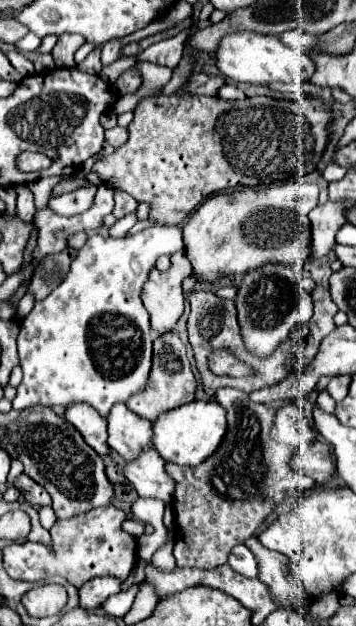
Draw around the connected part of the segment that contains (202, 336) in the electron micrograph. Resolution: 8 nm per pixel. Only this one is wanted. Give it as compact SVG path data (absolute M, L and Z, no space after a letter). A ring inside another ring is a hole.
M191 291L189 293L189 305L191 305L191 313L189 313L189 319L187 319L187 331L189 331L189 343L193 347L193 353L195 353L195 361L197 361L197 369L201 373L201 381L203 381L203 389L205 393L213 395L219 387L235 387L235 389L241 389L245 393L249 391L255 391L255 389L261 389L273 381L279 381L279 379L269 379L271 375L279 375L279 367L277 371L271 369L271 361L265 357L265 359L259 359L255 357L253 353L247 351L247 347L243 345L243 339L241 339L241 329L239 329L239 321L237 321L237 309L235 309L235 301L231 299L219 299L215 293L211 291ZM223 345L229 345L231 351L235 355L239 355L245 363L249 363L257 375L253 377L241 377L241 379L233 379L233 377L217 377L209 365L207 365L207 355L217 349L217 347L223 347Z

